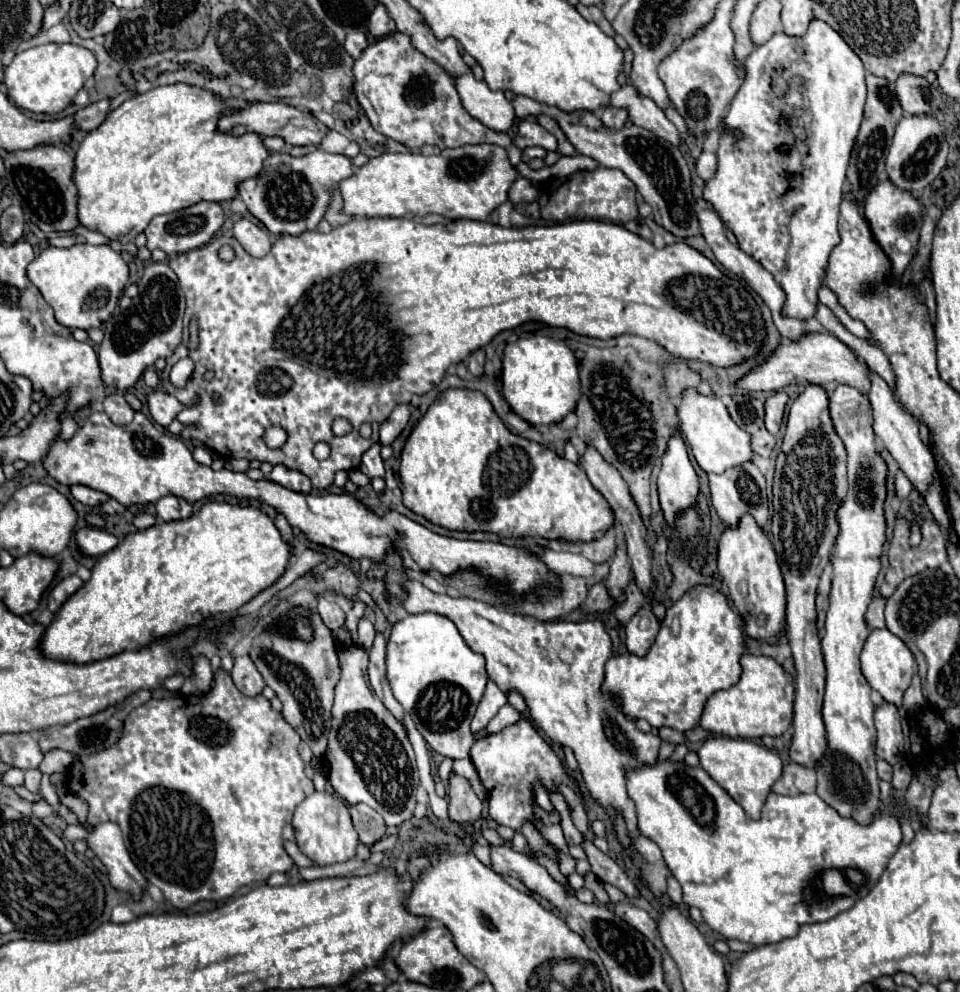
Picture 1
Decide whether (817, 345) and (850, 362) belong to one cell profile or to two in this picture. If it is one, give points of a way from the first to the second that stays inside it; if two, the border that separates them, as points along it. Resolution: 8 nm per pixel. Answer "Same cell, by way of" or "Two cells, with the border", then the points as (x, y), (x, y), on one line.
Same cell, by way of (833, 354)

